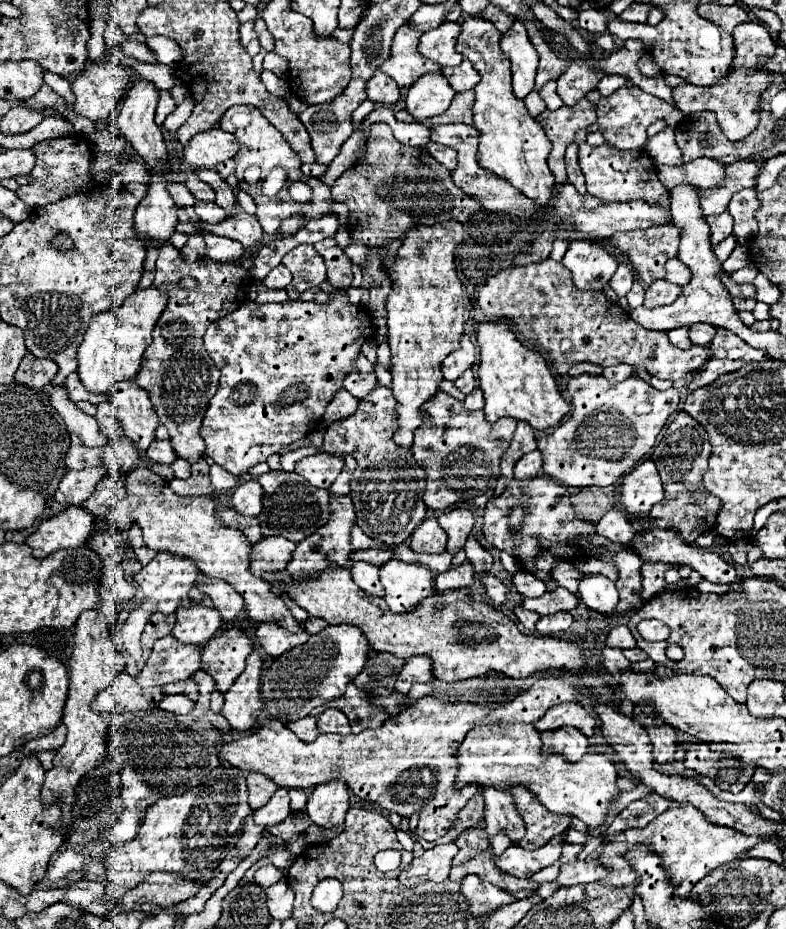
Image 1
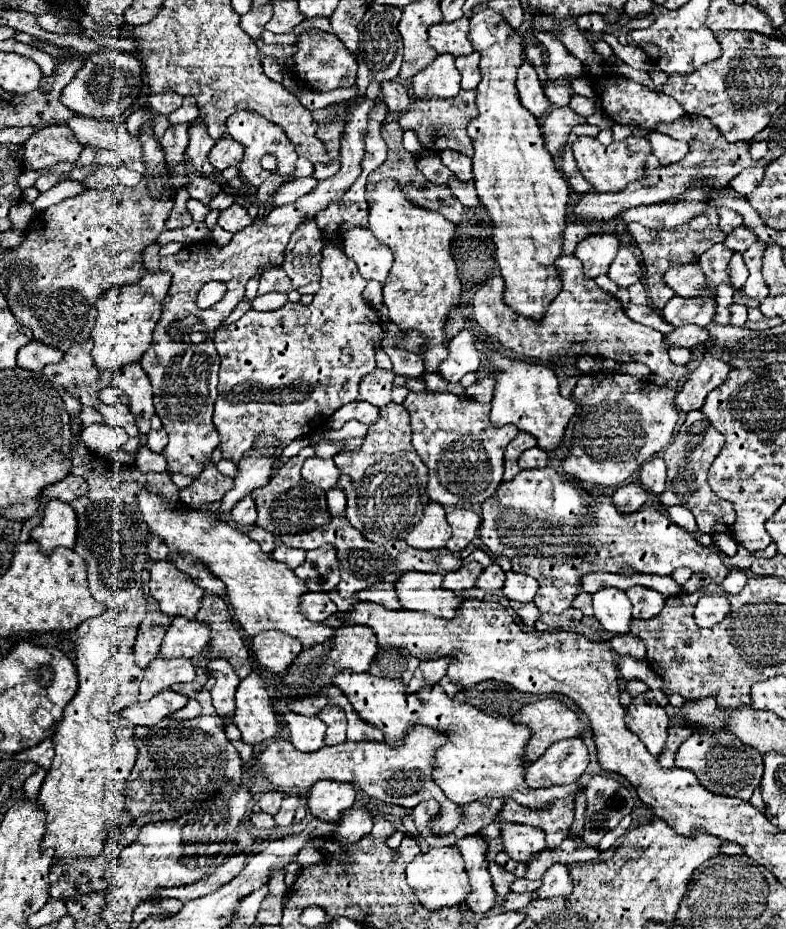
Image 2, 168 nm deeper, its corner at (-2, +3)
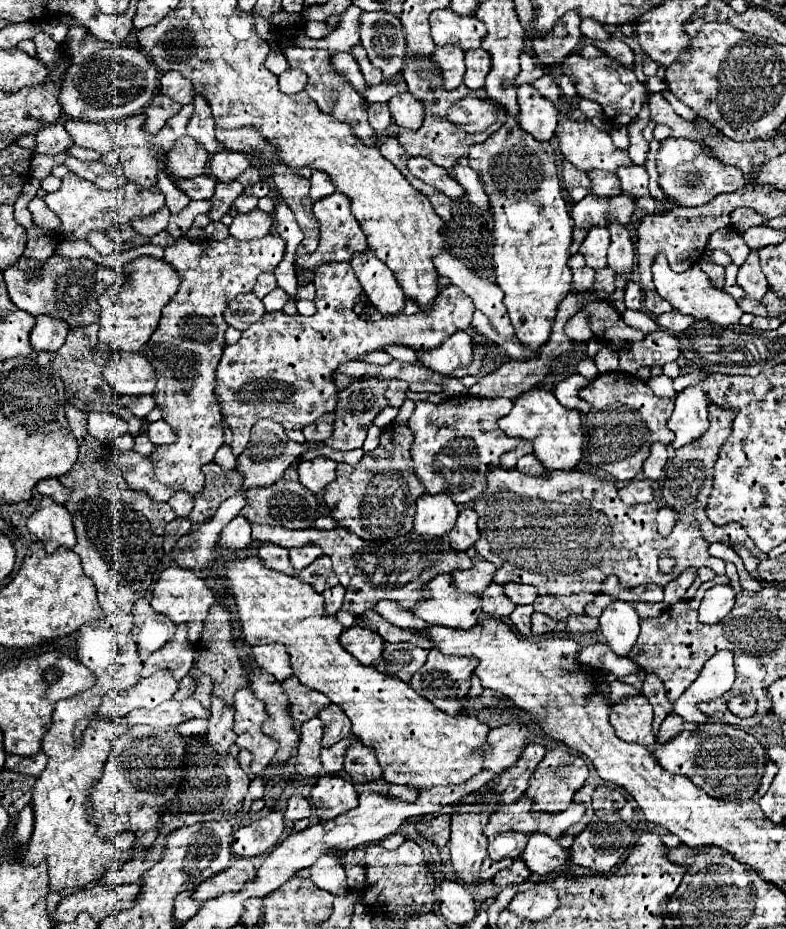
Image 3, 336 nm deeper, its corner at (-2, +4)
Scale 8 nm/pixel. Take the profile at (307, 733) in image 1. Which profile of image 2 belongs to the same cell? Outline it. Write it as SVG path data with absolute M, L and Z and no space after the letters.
M286 713L284 721L288 727L290 741L298 751L312 753L326 745L324 743L326 725L320 717L304 717L304 715L296 715L296 713Z

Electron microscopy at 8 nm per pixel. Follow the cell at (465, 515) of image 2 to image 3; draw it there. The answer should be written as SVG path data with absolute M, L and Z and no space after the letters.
M466 508L460 512L456 526L450 530L448 538L450 538L450 546L454 550L468 550L470 546L474 546L474 542L478 540L480 530L478 530L478 516L472 508Z

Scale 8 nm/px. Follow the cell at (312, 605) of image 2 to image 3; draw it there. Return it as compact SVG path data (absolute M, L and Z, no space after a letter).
M338 584L338 586L334 586L334 588L324 590L322 596L324 596L324 600L326 600L326 604L324 604L324 612L328 612L328 614L336 614L336 612L340 610L342 602L344 602L344 588Z

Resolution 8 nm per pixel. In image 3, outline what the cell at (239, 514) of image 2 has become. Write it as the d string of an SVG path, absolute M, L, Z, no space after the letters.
M238 514L234 520L230 520L230 524L220 534L218 546L224 550L238 550L238 548L248 548L250 542L252 542L250 522Z

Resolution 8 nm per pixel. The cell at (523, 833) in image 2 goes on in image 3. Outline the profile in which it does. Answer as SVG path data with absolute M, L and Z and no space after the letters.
M532 832L532 836L528 836L526 848L520 854L520 858L526 862L530 872L540 876L564 872L564 868L570 866L568 854L558 844L558 840L552 836L544 836L542 832Z

